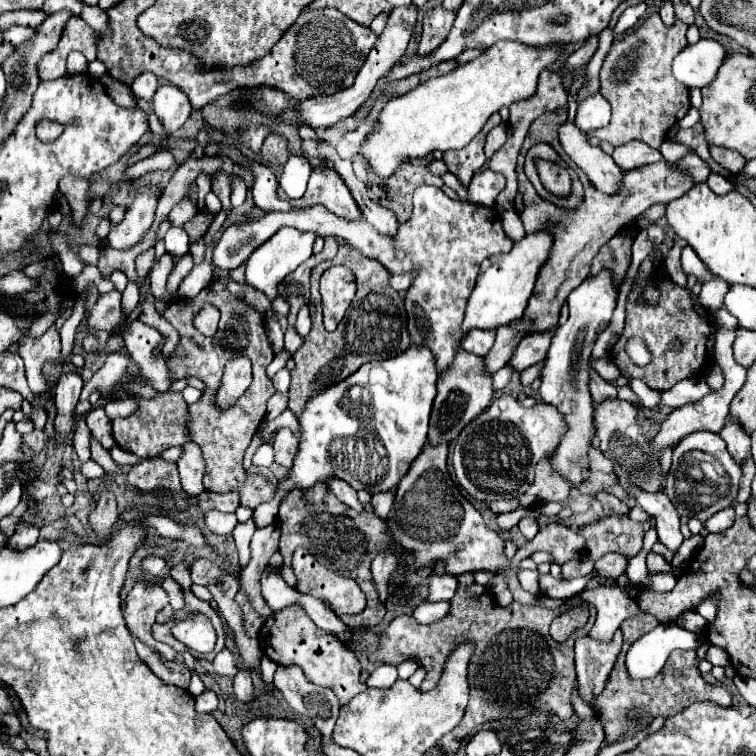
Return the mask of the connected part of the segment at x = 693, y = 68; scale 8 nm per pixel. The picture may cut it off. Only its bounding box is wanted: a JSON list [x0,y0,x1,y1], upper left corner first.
[673,39,725,87]

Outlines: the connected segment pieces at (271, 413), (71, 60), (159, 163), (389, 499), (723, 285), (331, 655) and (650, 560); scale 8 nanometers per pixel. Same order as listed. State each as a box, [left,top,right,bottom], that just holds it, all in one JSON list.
[[265,392,288,420],[67,51,89,76],[123,151,179,181],[371,489,395,519],[699,279,729,311],[259,605,367,705],[647,551,673,573]]

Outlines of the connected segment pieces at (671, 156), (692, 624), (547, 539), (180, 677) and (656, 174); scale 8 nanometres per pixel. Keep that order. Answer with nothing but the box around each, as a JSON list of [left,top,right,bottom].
[[659,140,693,163],[683,611,707,633],[511,523,585,572],[135,639,191,689],[515,105,693,335]]

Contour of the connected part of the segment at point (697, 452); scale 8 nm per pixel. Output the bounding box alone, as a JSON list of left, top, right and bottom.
[665,431,741,521]

